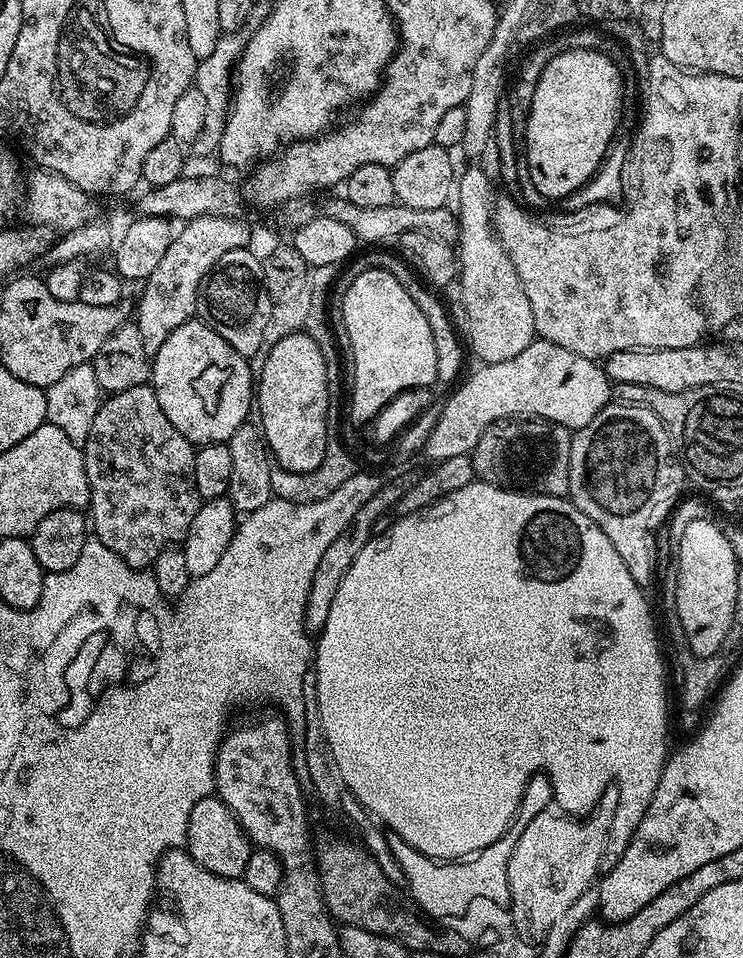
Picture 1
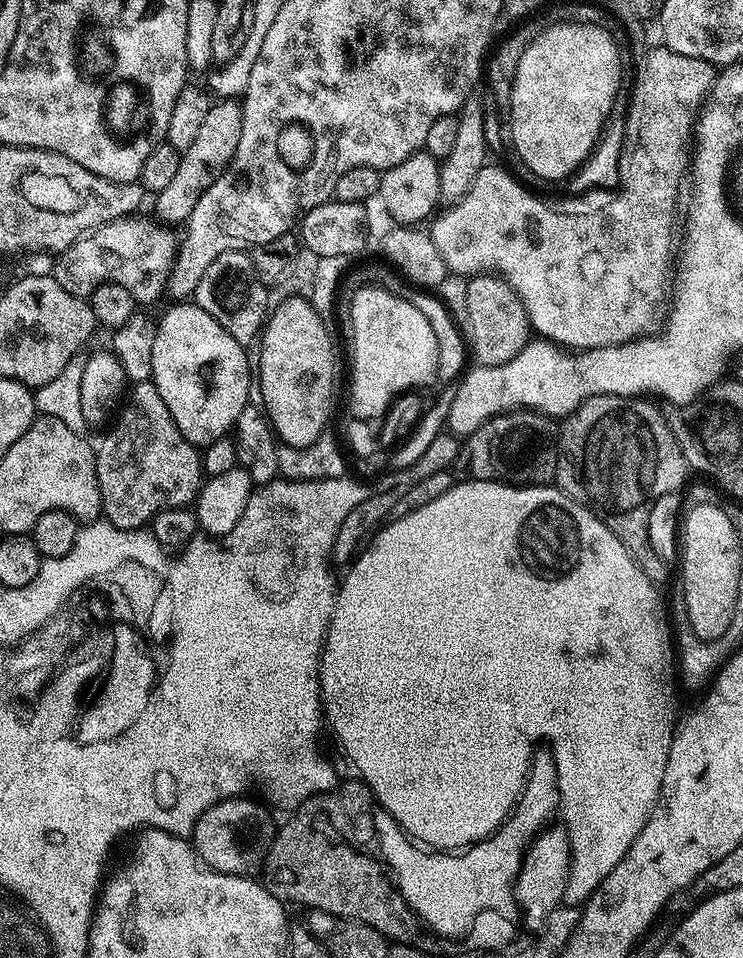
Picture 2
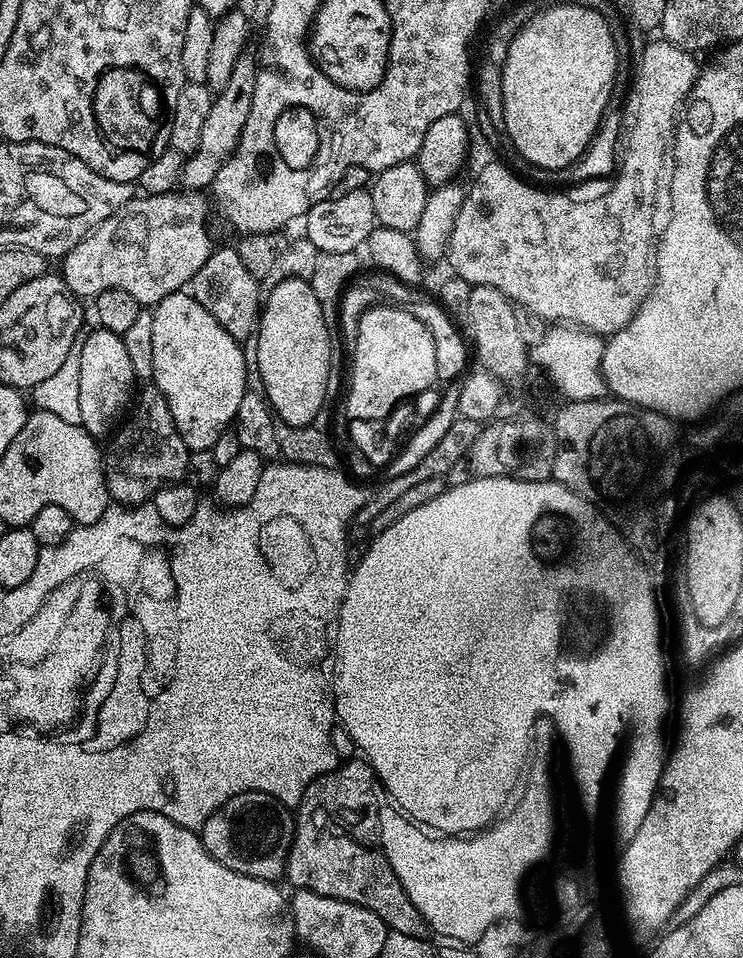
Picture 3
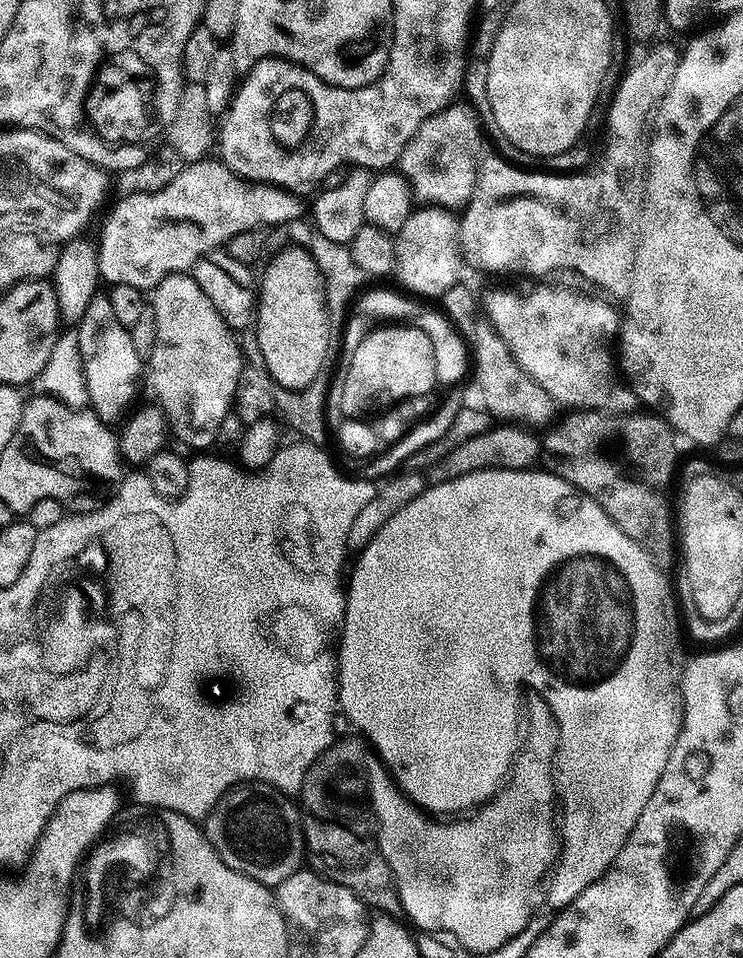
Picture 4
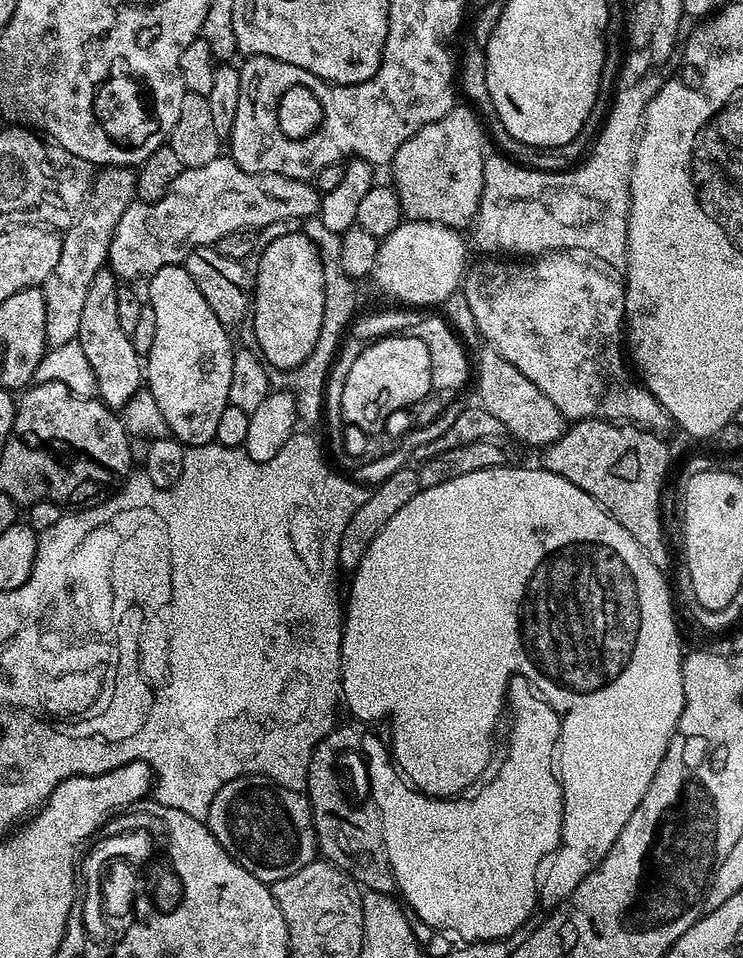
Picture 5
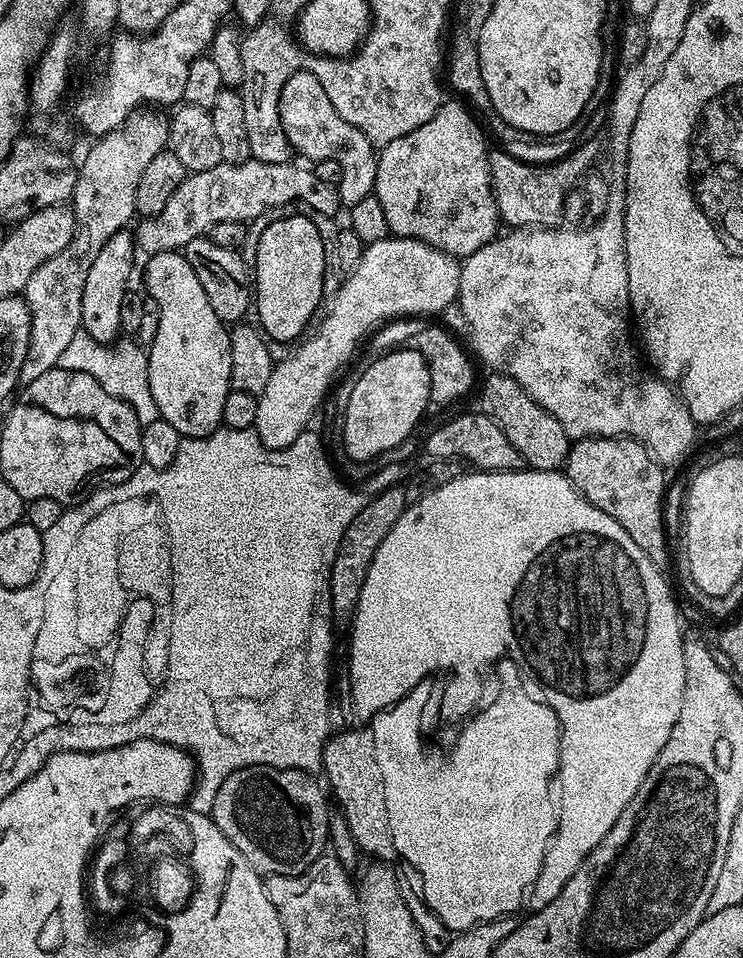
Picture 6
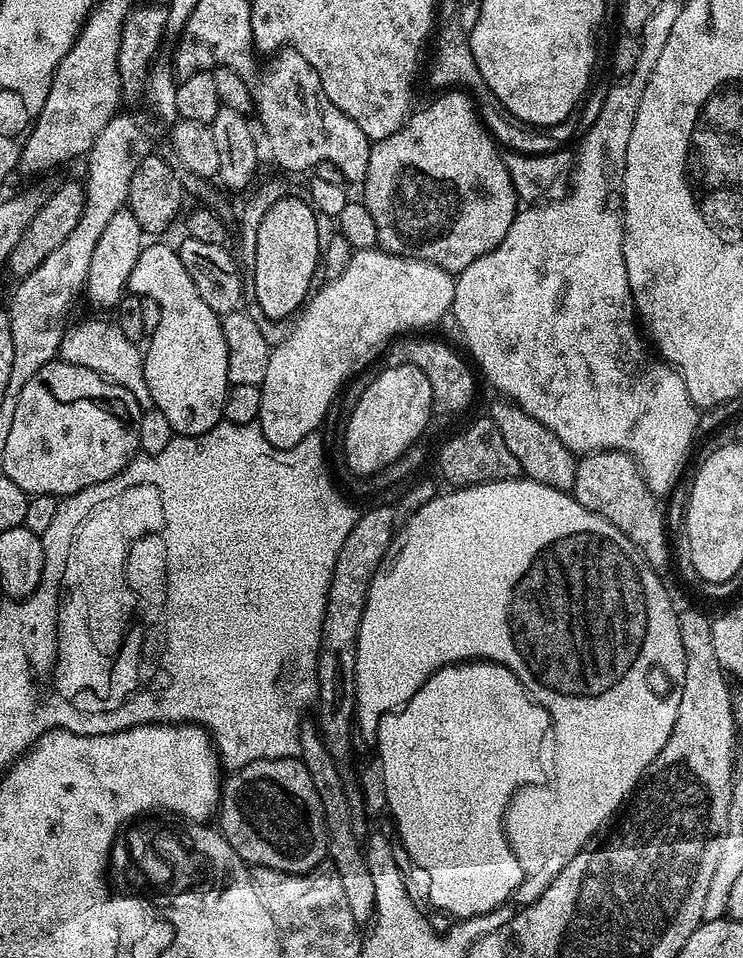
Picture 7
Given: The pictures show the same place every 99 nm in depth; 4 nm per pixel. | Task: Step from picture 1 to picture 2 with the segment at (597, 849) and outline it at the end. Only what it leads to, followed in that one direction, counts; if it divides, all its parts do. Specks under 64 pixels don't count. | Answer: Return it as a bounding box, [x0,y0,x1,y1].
[514,826,572,934]

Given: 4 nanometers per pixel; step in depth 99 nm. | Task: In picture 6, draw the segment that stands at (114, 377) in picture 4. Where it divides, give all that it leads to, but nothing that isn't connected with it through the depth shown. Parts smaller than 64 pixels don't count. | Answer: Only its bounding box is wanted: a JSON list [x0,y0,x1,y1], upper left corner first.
[80,230,134,344]

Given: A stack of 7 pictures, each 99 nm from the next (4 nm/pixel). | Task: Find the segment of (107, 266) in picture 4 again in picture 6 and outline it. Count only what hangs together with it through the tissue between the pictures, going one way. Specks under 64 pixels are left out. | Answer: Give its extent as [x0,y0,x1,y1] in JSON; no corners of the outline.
[135,158,342,254]

